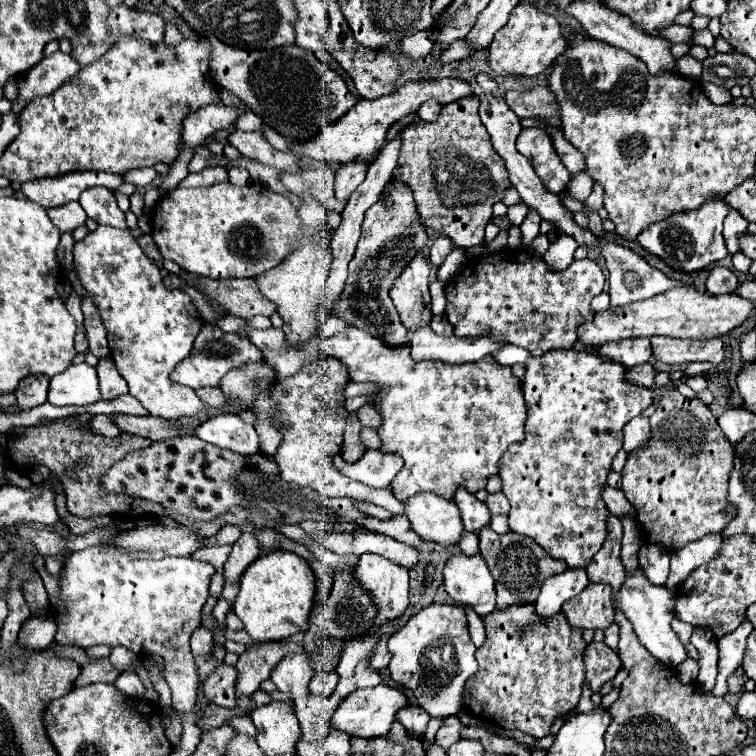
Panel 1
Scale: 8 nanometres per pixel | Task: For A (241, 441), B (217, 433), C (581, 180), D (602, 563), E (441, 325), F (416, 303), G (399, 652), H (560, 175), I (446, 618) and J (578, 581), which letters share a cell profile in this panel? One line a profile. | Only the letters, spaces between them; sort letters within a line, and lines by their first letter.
A B
C
D
E
F
G I
H
J

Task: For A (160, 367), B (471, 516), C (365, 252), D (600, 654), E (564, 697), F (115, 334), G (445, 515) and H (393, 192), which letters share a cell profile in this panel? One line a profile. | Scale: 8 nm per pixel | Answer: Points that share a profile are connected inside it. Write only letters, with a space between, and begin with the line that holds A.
A F
B
C H
D
E
G

